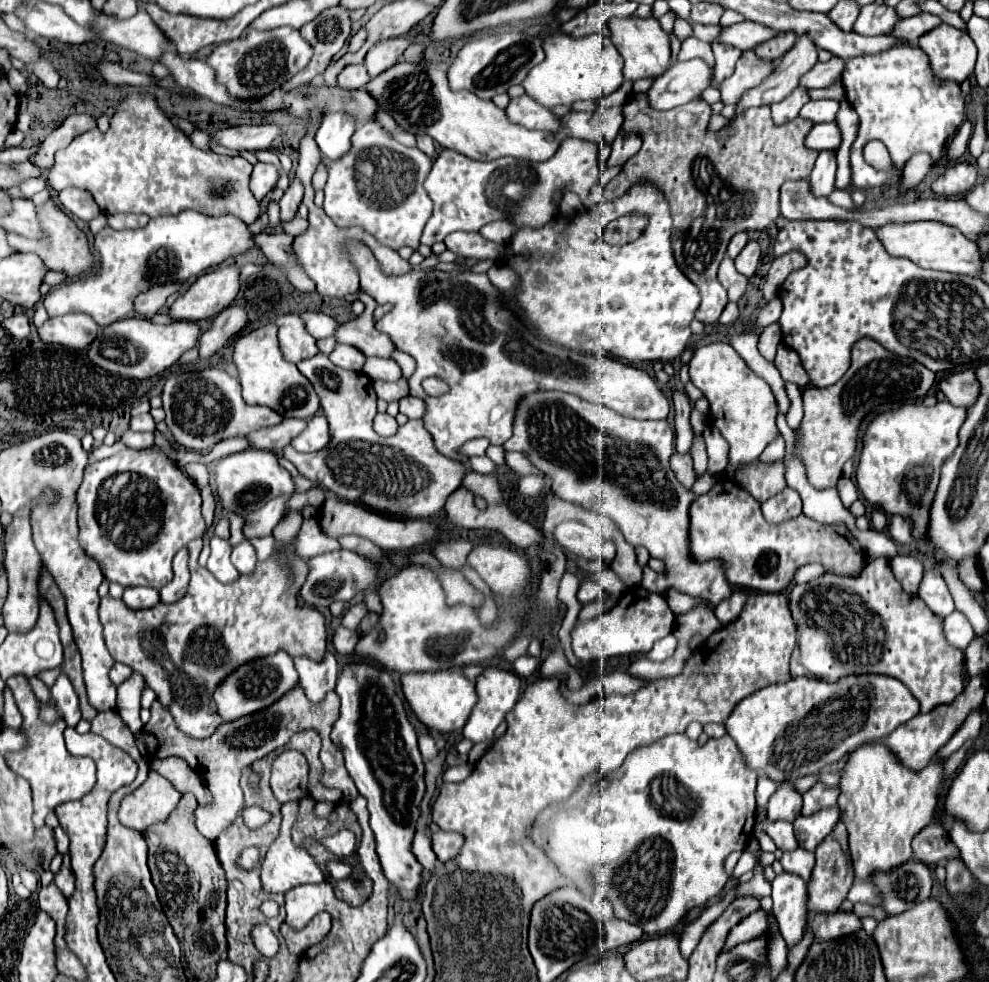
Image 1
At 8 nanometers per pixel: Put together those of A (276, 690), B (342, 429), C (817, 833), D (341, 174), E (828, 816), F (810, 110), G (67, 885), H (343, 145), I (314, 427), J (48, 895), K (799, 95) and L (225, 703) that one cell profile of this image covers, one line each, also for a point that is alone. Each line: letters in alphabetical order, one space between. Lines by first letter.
A L
B
C E
D
F
G
H
I
J
K

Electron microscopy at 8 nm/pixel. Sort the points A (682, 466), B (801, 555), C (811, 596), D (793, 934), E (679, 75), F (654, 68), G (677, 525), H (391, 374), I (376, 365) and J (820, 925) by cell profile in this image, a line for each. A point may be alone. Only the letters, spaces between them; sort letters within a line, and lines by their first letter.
A
B
C
D
E
F
G
H I
J

